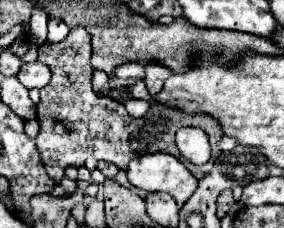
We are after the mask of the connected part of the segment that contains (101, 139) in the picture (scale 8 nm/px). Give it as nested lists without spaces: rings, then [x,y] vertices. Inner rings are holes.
[[[76,26],[70,30],[70,34],[58,42],[58,44],[42,44],[38,46],[38,62],[46,64],[52,72],[52,80],[48,82],[48,86],[44,90],[40,90],[40,102],[36,106],[36,116],[40,122],[40,134],[36,136],[36,146],[38,152],[42,154],[42,162],[46,166],[46,172],[60,182],[62,172],[66,170],[66,166],[82,166],[86,162],[86,158],[96,158],[96,160],[106,160],[116,164],[120,170],[128,168],[128,162],[140,154],[152,154],[152,152],[168,152],[178,156],[176,144],[174,144],[174,134],[180,126],[198,126],[208,134],[210,146],[212,146],[212,158],[216,158],[220,154],[218,150],[218,140],[222,138],[222,130],[220,124],[216,120],[212,120],[212,116],[204,116],[204,114],[196,114],[196,116],[188,116],[180,110],[172,110],[164,104],[156,104],[150,106],[146,116],[142,118],[130,118],[124,104],[112,100],[110,96],[96,96],[90,84],[90,76],[92,76],[92,64],[90,64],[90,36],[84,28]]]

